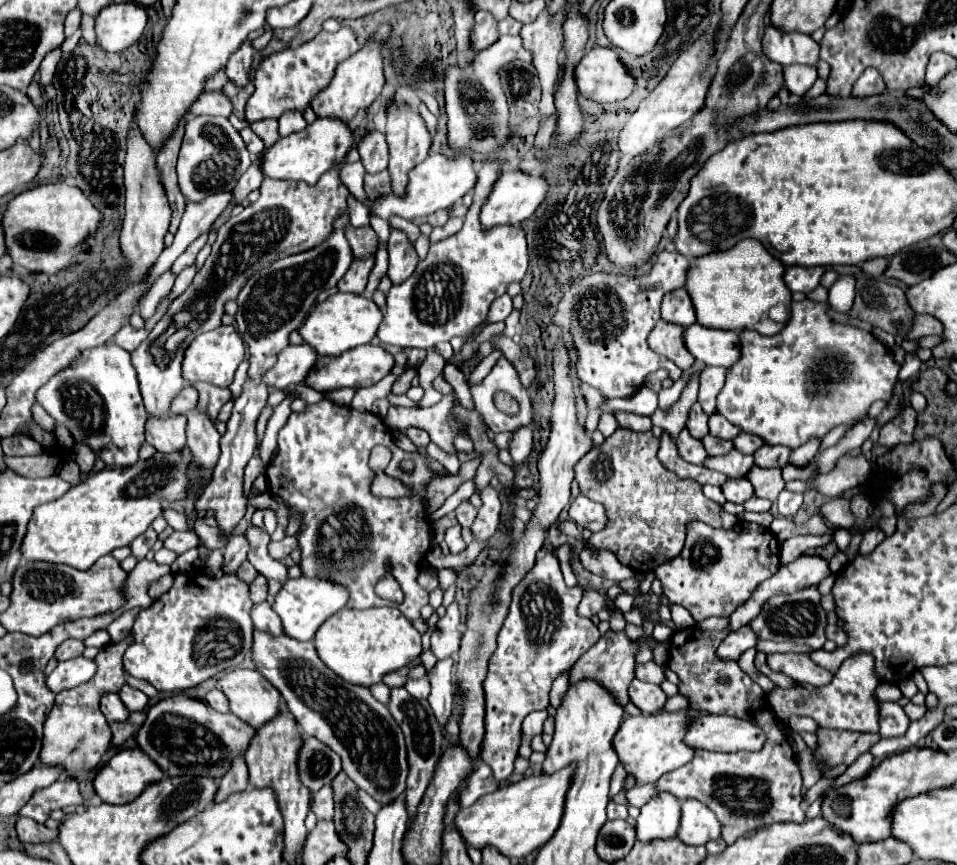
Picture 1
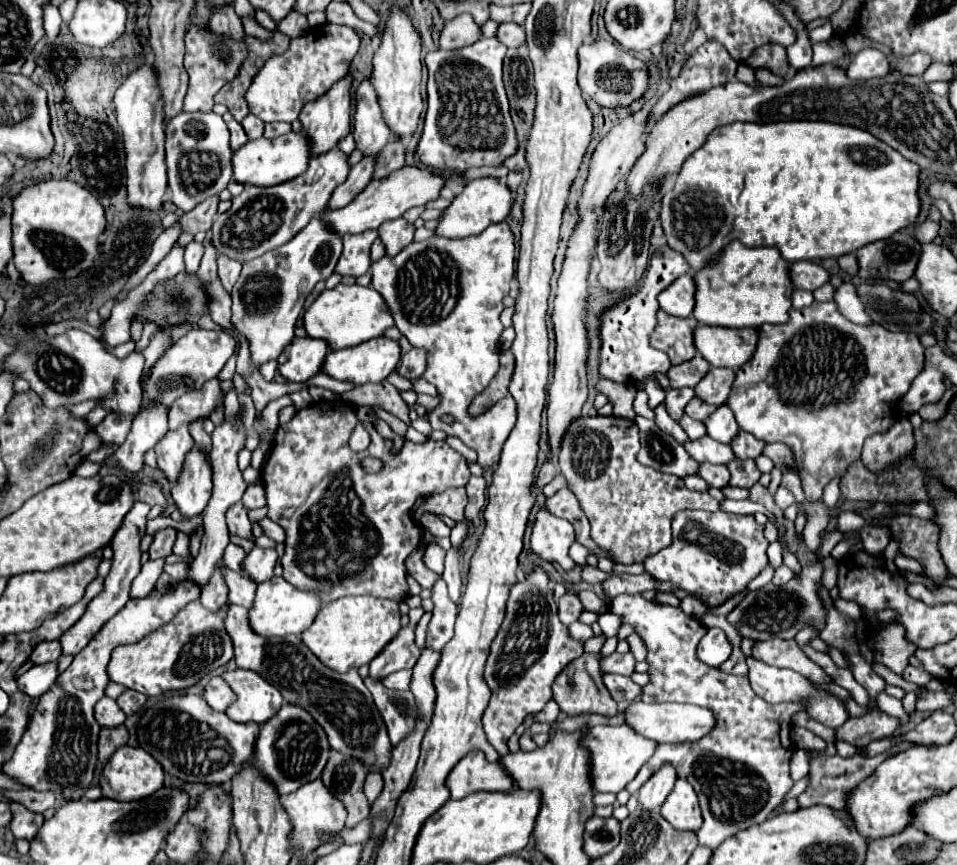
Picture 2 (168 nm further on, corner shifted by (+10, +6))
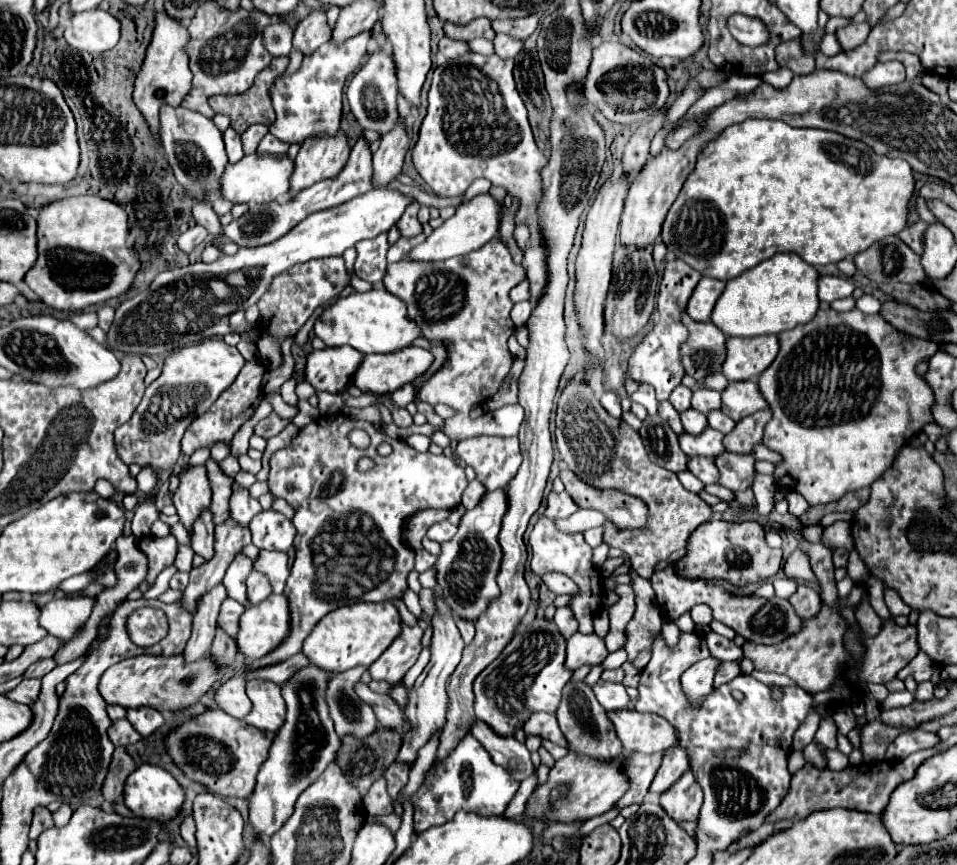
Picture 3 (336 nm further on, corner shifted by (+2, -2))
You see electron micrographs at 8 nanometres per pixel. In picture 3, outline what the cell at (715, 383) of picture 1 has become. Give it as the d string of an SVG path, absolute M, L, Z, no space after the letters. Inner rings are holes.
M755 380L749 382L729 382L723 392L723 410L729 418L741 420L757 410L765 410L767 402Z

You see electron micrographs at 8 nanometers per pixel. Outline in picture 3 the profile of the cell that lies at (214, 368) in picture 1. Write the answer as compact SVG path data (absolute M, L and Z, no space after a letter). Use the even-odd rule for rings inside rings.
M209 338L167 356L161 376L151 386L147 386L133 418L115 430L117 456L127 466L149 466L155 472L175 466L181 456L179 442L185 430L197 416L209 410L209 406L221 396L223 390L235 382L243 364L245 358L239 354L239 350L225 344L221 338Z

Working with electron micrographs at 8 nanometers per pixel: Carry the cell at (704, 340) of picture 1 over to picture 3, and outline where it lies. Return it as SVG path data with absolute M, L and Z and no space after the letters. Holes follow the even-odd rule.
M755 336L755 338L727 338L729 356L723 366L723 374L731 382L753 380L779 354L777 336Z

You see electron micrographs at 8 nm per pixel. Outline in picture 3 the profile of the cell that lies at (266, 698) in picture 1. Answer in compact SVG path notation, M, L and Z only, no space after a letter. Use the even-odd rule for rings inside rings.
M255 680L247 682L247 694L253 702L253 710L249 712L249 718L245 718L245 722L261 730L277 732L285 722L287 712L285 700L281 696L281 686L269 680Z

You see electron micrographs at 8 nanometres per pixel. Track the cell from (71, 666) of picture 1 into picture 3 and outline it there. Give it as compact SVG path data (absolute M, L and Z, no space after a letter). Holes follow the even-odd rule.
M21 680L21 684L9 690L5 696L21 704L33 704L39 696L39 690L41 690L41 680Z

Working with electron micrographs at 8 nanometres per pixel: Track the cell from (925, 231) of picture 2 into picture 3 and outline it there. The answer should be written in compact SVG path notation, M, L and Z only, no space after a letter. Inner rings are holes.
M915 222L915 224L907 224L897 236L913 250L913 252L917 252L917 254L921 254L921 232L925 230L925 222Z

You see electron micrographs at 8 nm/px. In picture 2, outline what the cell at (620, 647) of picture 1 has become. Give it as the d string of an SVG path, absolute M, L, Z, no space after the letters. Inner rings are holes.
M583 652L579 658L571 660L561 674L553 682L553 698L557 700L561 712L575 716L575 714L605 714L605 716L615 716L617 714L617 702L611 698L607 686L603 684L603 670L601 670L601 654L589 654Z

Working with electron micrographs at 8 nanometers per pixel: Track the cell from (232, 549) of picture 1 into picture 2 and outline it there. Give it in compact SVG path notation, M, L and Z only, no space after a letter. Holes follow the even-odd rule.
M221 562L215 566L213 576L209 580L209 586L205 586L201 590L201 604L209 610L219 610L221 606L227 604L227 586L225 586L225 578L223 578L223 570L221 570Z

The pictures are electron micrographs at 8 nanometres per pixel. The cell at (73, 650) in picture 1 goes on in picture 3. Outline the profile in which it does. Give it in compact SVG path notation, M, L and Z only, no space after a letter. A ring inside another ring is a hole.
M45 658L45 660L37 660L35 664L31 664L27 670L25 670L25 674L23 674L23 678L43 678L47 672L51 672L55 668L55 662L53 662L53 658Z

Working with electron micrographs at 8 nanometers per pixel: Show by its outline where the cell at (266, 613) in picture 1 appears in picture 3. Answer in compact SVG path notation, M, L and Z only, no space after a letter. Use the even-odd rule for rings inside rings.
M239 552L233 562L229 564L227 572L225 572L225 578L223 578L223 584L227 588L227 596L245 604L245 578L249 576L251 572L251 558L247 558L243 552Z

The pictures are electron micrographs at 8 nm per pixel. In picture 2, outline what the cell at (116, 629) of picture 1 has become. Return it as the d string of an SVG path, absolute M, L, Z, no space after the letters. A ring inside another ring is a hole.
M147 560L147 562L141 566L139 576L133 580L131 600L141 600L141 598L145 598L145 596L155 588L155 582L157 582L157 578L161 576L161 572L163 572L163 560Z

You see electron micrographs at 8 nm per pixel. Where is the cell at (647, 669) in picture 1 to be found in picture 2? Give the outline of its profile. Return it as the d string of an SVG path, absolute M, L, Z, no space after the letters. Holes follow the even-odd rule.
M613 652L611 656L605 658L605 662L601 662L601 668L605 672L617 672L623 676L631 676L635 672L635 658L631 652L627 652L627 654Z

